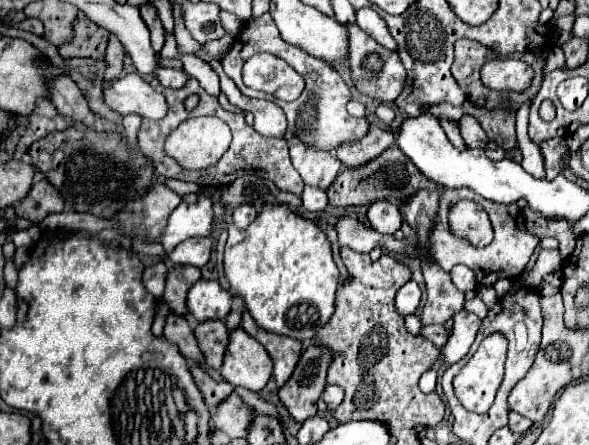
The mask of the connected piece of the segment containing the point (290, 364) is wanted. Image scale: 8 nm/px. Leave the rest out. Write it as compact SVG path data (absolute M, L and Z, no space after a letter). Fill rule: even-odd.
M248 311L242 313L242 323L240 325L248 335L252 335L258 343L264 345L264 349L268 351L268 355L274 361L272 377L276 381L276 387L282 387L292 377L292 373L298 365L298 359L302 355L302 343L296 341L296 339L290 339L290 337L274 335L274 333L268 333L268 331L260 329L254 323L254 319L250 317Z

